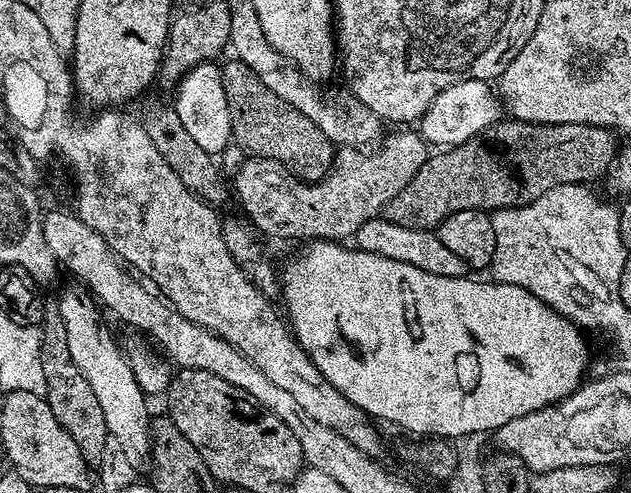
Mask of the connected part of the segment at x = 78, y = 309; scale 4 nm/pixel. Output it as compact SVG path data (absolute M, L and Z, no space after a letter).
M74 284L57 298L61 319L65 319L65 332L69 338L69 352L73 355L73 363L81 367L81 375L89 379L89 387L93 387L93 395L97 395L97 403L101 403L108 434L115 437L117 443L121 443L129 463L142 466L142 461L144 464L151 456L153 417L152 414L147 414L148 398L141 387L137 387L137 379L133 379L133 371L123 356L120 342L116 338L114 341L110 331L103 326L104 314L94 296L82 284Z

